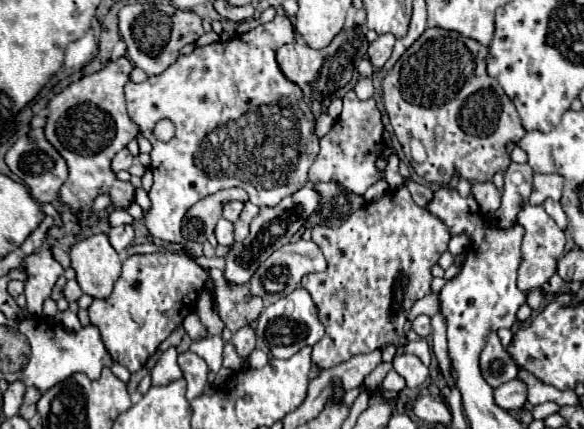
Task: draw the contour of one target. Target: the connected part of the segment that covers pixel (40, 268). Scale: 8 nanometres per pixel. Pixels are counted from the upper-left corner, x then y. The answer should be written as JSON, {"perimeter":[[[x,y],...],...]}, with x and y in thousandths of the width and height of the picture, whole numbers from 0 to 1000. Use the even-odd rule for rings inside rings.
{"perimeter":[[[70,580],[46,599],[46,660],[43,660],[43,688],[46,688],[46,725],[57,739],[74,734],[74,706],[87,692],[87,678],[94,669],[94,655],[101,641],[108,641],[108,622],[91,604],[84,580]]]}

